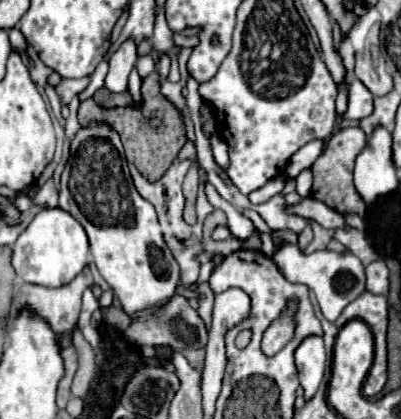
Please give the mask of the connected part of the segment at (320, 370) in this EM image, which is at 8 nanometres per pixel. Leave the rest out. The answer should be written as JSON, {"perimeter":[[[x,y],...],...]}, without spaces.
{"perimeter":[[[309,335],[295,349],[295,365],[299,371],[299,381],[305,389],[305,399],[311,399],[325,373],[325,347],[323,337]]]}

